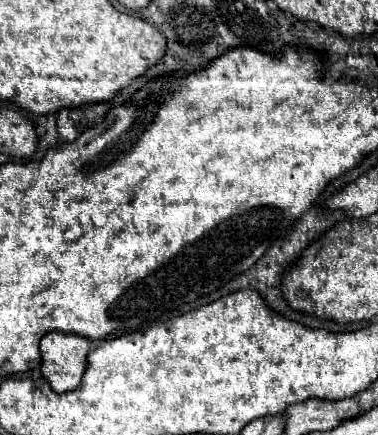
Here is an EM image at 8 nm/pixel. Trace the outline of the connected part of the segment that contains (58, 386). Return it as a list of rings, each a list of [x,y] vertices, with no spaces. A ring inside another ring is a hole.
[[[49,332],[41,338],[41,374],[57,394],[79,386],[89,350],[89,340],[77,334]]]

